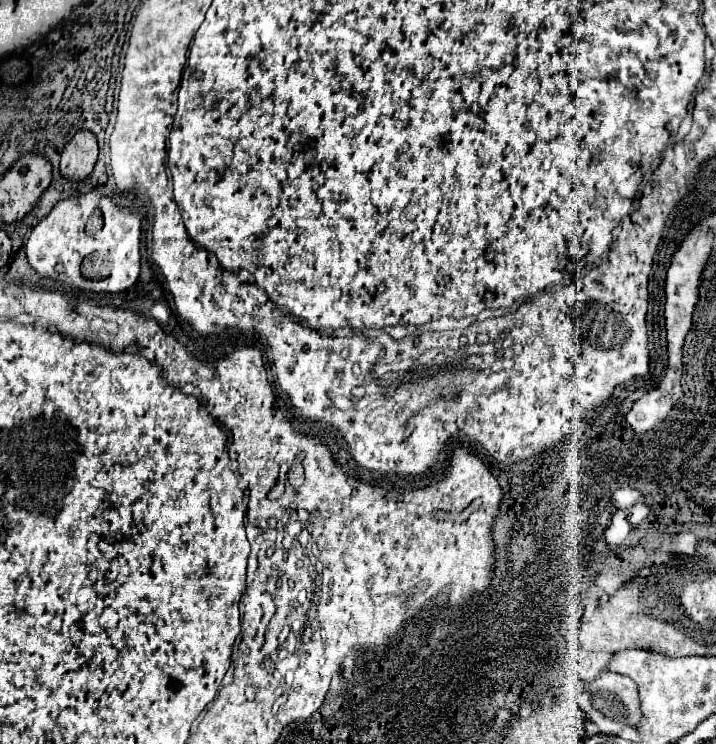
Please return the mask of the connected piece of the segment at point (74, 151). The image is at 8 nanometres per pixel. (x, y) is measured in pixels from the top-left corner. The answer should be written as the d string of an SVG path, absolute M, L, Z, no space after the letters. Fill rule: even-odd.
M82 130L66 144L60 160L60 172L66 180L80 182L90 176L96 160L98 160L96 136L88 130Z

